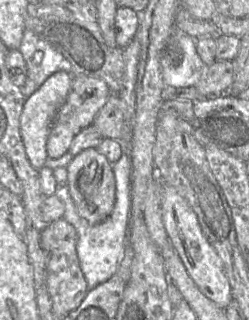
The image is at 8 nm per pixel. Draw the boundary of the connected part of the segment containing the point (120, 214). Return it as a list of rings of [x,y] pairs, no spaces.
[[[126,150],[121,158],[112,164],[112,167],[116,185],[114,208],[108,218],[97,224],[90,224],[86,219],[78,215],[69,192],[67,169],[65,167],[53,169],[53,175],[56,180],[56,191],[54,195],[56,195],[65,205],[63,219],[69,222],[77,231],[77,255],[89,290],[107,281],[116,273],[117,268],[123,259],[126,246],[126,234],[130,222],[131,211],[132,163],[130,153]]]

